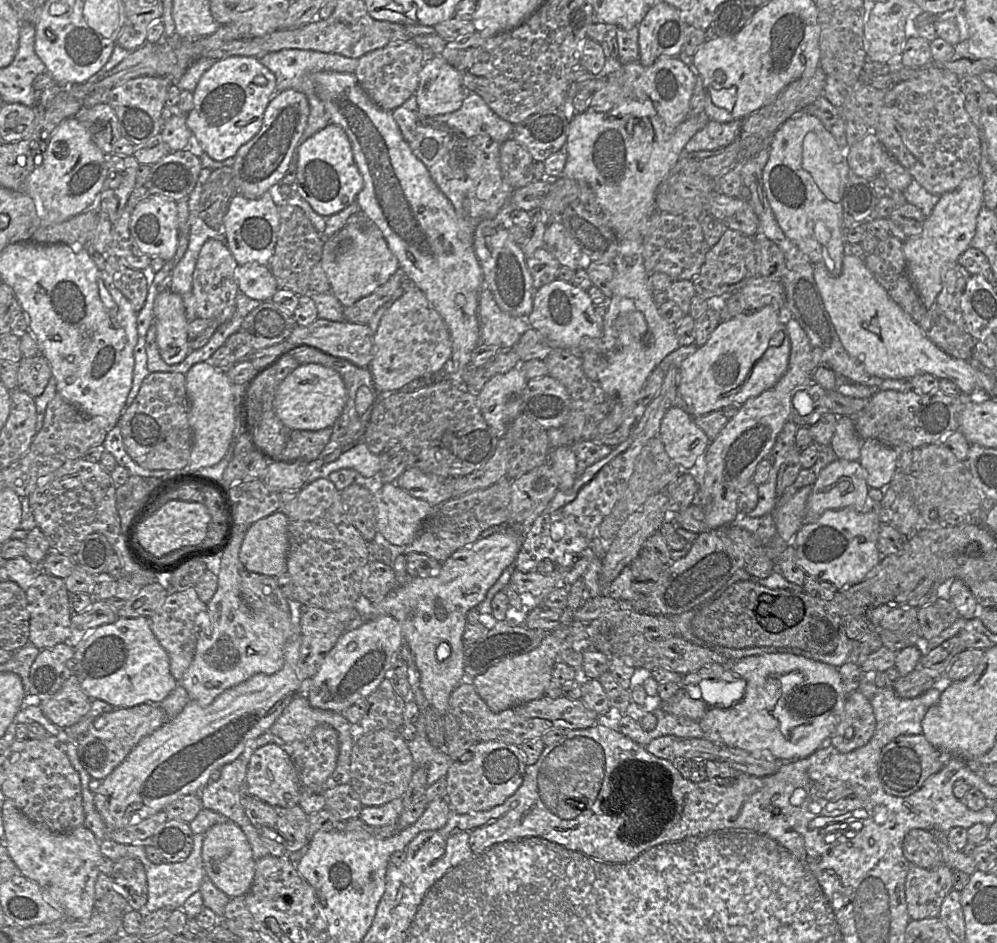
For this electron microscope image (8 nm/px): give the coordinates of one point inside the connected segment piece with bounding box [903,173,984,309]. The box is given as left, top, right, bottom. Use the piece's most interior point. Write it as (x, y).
(947, 232)

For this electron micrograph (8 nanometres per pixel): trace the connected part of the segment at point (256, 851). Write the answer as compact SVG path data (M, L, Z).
M267 731L259 737L250 740L246 744L243 752L239 757L221 767L220 778L217 781L209 782L199 792L202 808L218 812L228 817L230 821L236 823L242 829L242 831L247 837L248 842L250 843L255 862L263 857L270 855L270 853L261 840L259 830L252 825L249 818L245 814L245 809L243 808L240 802L239 789L240 786L245 782L248 763L250 761L251 755L256 749L269 743L279 745L291 756L291 745L288 745L283 739Z

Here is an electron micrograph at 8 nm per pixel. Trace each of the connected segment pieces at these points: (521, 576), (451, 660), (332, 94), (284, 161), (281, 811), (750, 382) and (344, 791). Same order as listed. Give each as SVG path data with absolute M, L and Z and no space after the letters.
M559 569L549 574L540 574L537 571L524 573L516 570L510 578L509 585L520 595L527 610L542 606L541 599L553 589L567 586Z
M508 527L487 538L479 538L454 552L436 573L396 586L378 603L361 604L359 616L349 623L347 631L378 616L395 618L401 625L404 643L413 654L425 698L441 715L447 714L452 691L466 679L463 631L467 613L485 599L502 572L515 562L522 543L523 534Z
M333 71L318 72L313 75L313 81L317 90L317 93L322 100L327 112L329 113L330 123L340 126L347 134L353 149L353 155L355 163L363 177L364 185L362 190L357 195L357 202L361 208L361 211L365 214L367 219L376 225L383 233L384 238L387 241L388 247L391 252L397 257L400 268L405 272L406 276L409 277L427 297L429 302L432 304L434 309L441 315L444 322L446 323L452 341L452 357L451 361L447 361L446 365L449 368L444 368L443 372L434 379L453 379L455 373L461 372L466 365L470 363L472 351L480 342L479 335L479 318L478 318L478 305L479 298L483 287L485 286L484 275L480 266L480 263L476 257L473 244L470 244L465 239L465 234L459 229L457 215L454 207L449 199L441 192L438 186L435 184L426 166L421 162L412 152L410 146L403 138L401 131L392 116L392 112L383 110L378 107L365 91L359 85L357 78L354 73L341 73Z
M287 89L271 99L263 115L259 132L243 144L234 156L231 167L234 176L235 194L248 199L257 199L273 185L280 184L287 172L304 133L310 106L307 97L296 90Z
M299 806L275 807L277 813L276 830L282 837L288 853L300 850L308 844L308 815Z
M767 305L763 308L760 308L756 311L737 314L733 316L729 320L723 320L719 323L719 325L714 329L714 331L709 336L709 339L697 350L689 355L678 368L678 383L677 383L677 393L680 395L686 405L687 405L687 412L693 417L698 415L704 415L711 411L720 410L722 407L727 406L733 403L744 403L748 398L755 397L764 392L765 390L773 387L779 379L783 376L786 372L788 363L789 363L789 356L791 351L791 345L788 335L785 331L785 324L787 319L782 318L779 316L780 308L774 307L773 305Z
M342 784L325 791L326 806L339 821L359 818L364 807L351 784Z

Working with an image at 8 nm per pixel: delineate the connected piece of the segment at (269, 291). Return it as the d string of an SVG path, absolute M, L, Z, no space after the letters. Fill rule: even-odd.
M260 264L238 265L235 270L235 278L239 292L260 302L271 300L279 289L268 266Z

